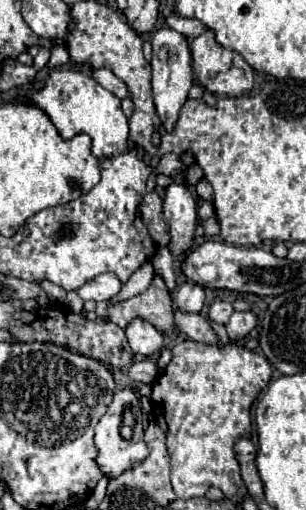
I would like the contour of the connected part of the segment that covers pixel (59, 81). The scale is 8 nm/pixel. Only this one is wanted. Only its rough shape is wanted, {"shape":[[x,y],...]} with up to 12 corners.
{"shape":[[52,69],[22,93],[98,159],[128,147],[122,101],[80,71]]}

